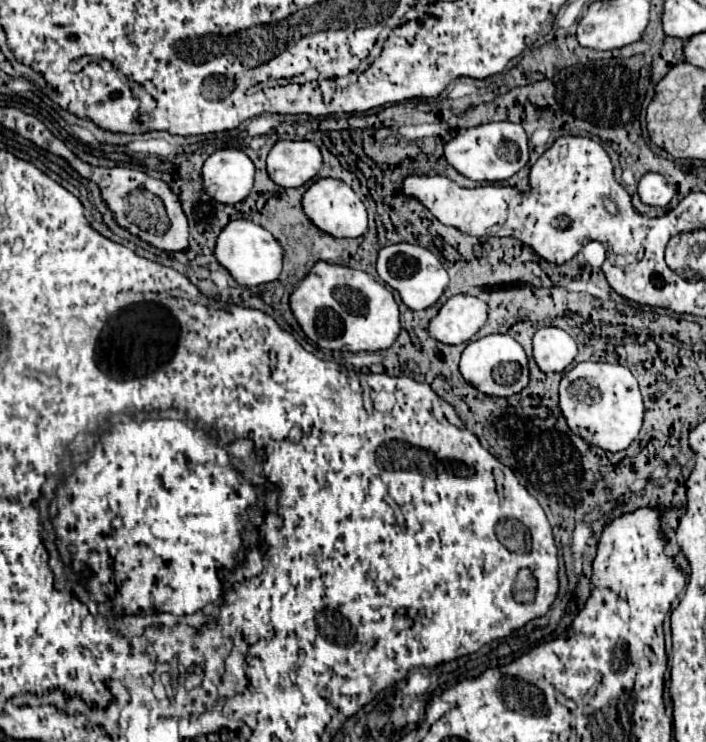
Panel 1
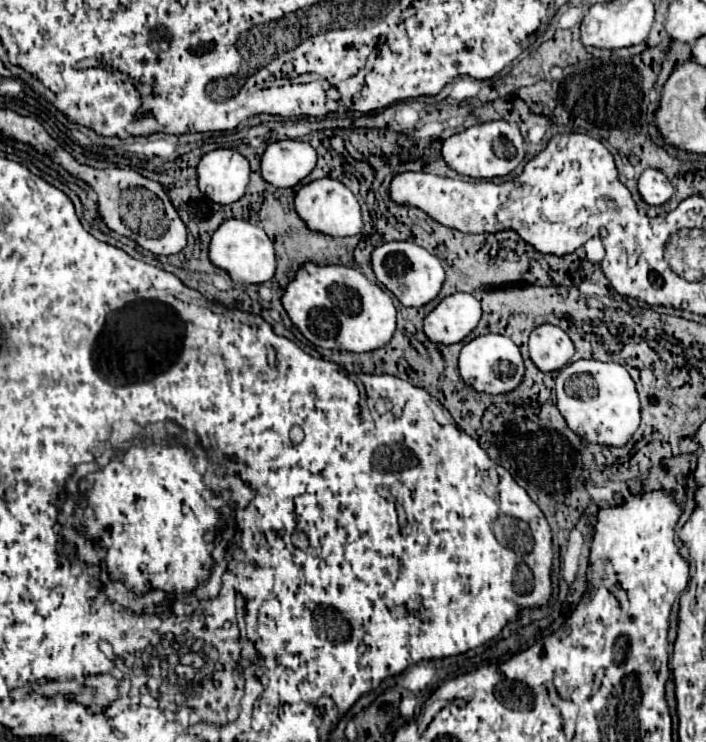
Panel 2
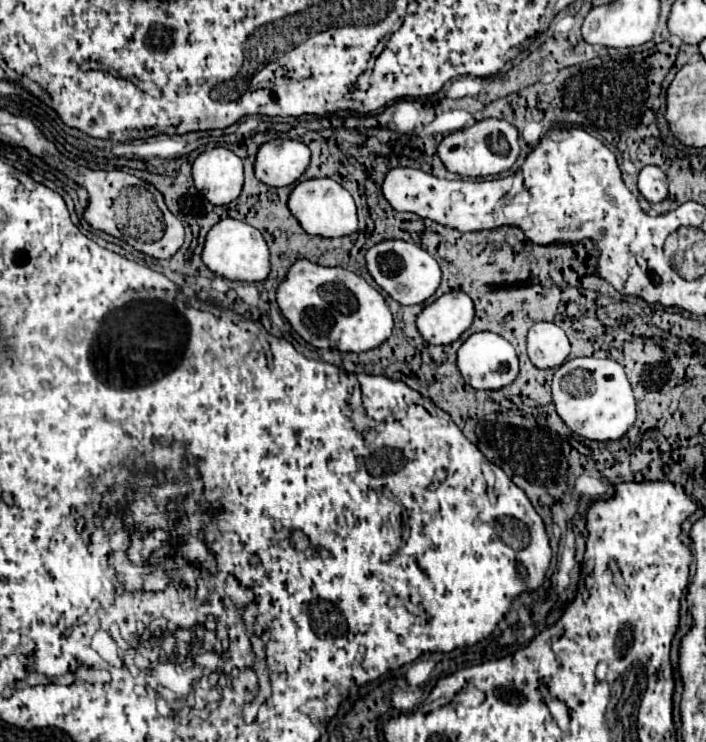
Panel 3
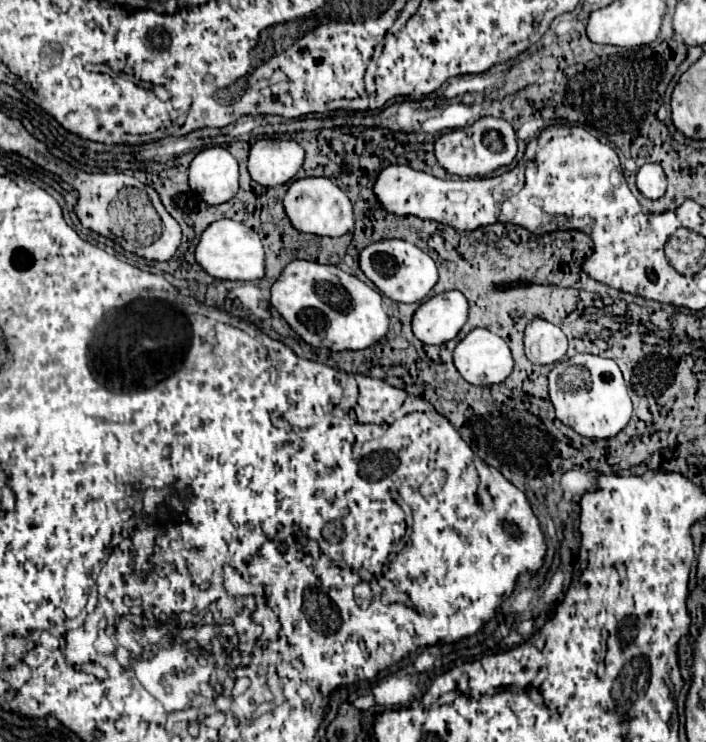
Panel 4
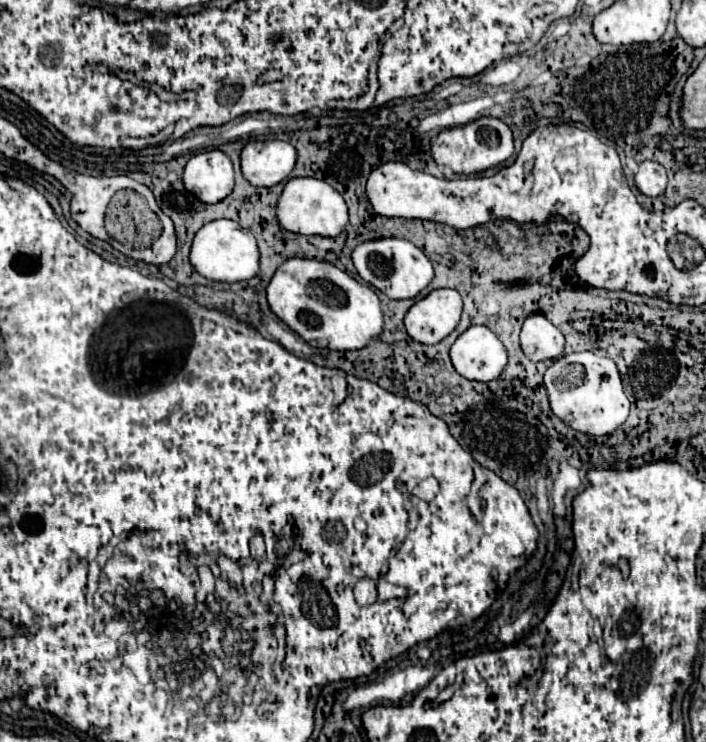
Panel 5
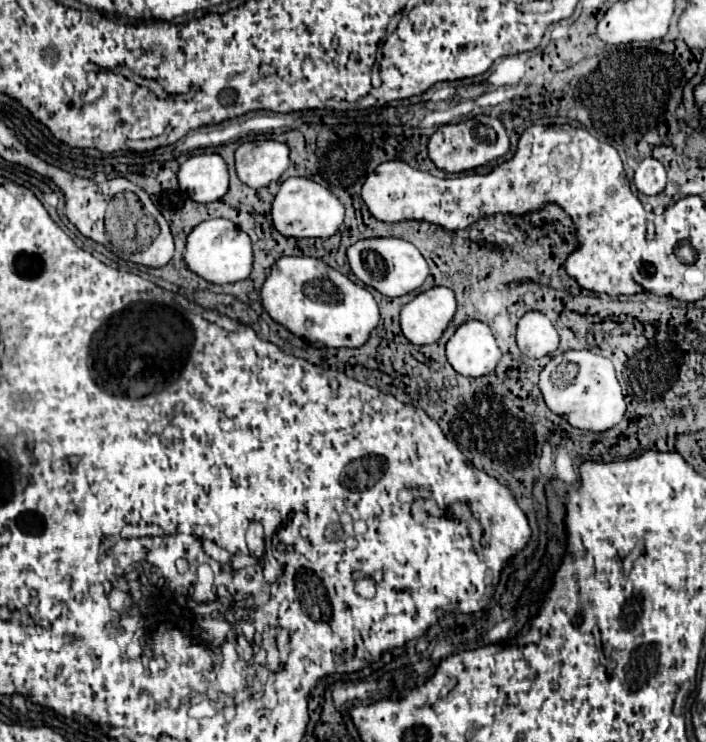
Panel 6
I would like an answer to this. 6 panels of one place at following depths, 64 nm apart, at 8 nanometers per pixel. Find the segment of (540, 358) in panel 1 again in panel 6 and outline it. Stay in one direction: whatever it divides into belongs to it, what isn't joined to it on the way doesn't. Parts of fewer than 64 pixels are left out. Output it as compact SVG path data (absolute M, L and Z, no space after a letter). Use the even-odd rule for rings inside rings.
M526 312L518 320L516 342L524 356L542 358L558 348L558 332L542 312Z

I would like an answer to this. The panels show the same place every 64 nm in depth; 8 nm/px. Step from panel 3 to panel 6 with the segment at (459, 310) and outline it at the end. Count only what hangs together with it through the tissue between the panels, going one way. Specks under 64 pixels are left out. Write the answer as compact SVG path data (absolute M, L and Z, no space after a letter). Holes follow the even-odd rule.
M430 288L400 310L402 334L412 344L432 344L442 336L454 312L454 292L450 288Z

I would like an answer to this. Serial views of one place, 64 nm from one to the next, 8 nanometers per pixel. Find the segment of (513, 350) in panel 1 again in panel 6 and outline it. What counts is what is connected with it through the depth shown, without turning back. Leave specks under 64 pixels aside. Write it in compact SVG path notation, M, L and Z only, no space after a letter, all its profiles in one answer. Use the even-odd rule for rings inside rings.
M466 320L448 340L446 358L458 374L478 378L494 370L500 360L500 350L488 324L482 320Z

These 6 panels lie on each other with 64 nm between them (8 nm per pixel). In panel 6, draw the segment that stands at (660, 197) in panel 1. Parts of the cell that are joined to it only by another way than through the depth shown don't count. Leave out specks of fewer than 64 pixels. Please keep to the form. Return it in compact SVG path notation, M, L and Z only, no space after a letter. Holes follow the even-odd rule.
M644 158L634 174L634 184L642 194L658 194L666 186L666 170L656 158Z

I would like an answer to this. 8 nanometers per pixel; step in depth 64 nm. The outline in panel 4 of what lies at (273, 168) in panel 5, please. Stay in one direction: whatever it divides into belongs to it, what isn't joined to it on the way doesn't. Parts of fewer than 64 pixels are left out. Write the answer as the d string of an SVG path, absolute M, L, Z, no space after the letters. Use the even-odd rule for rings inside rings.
M258 140L248 152L248 174L260 186L286 184L300 170L304 150L290 140Z

